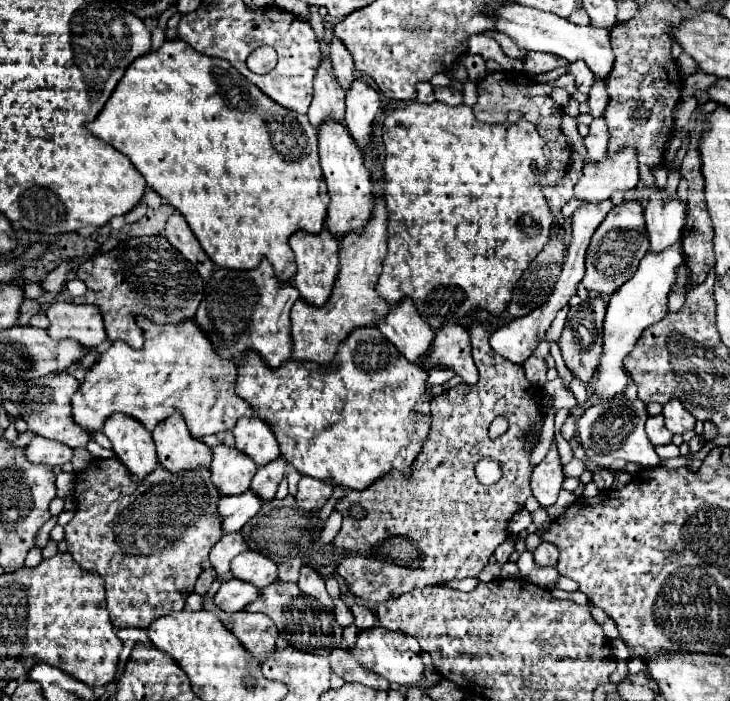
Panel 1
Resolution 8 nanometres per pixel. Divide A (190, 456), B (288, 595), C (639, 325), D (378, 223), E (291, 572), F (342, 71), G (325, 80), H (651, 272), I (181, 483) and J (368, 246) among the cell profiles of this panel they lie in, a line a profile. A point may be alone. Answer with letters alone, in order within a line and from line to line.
A
B
C H
D J
E
F
G
I

